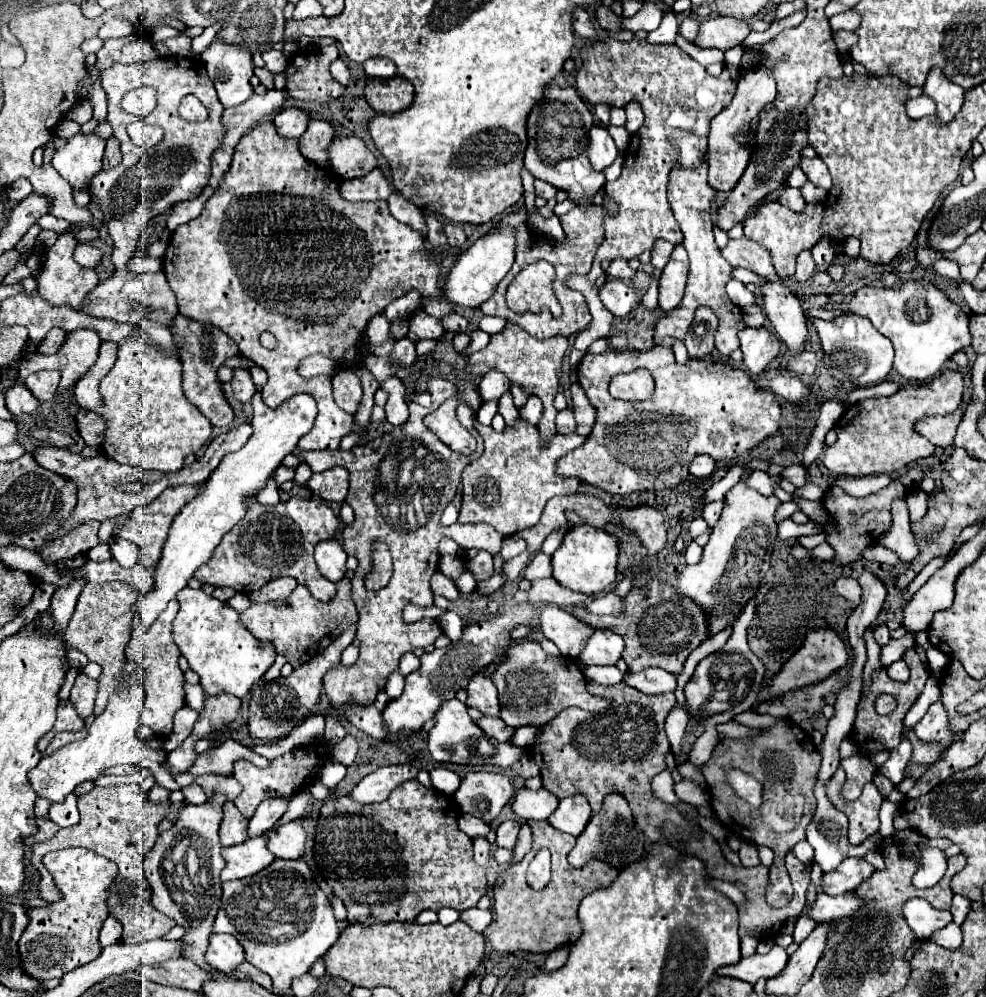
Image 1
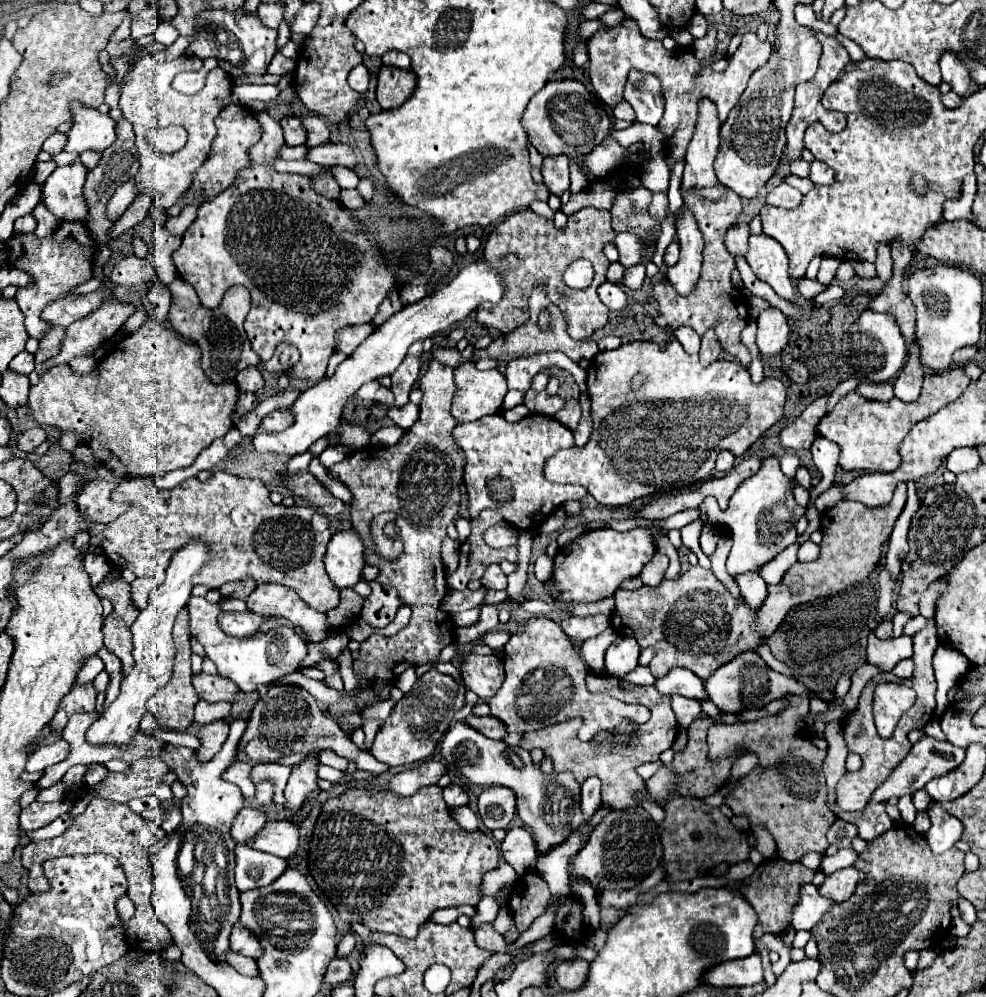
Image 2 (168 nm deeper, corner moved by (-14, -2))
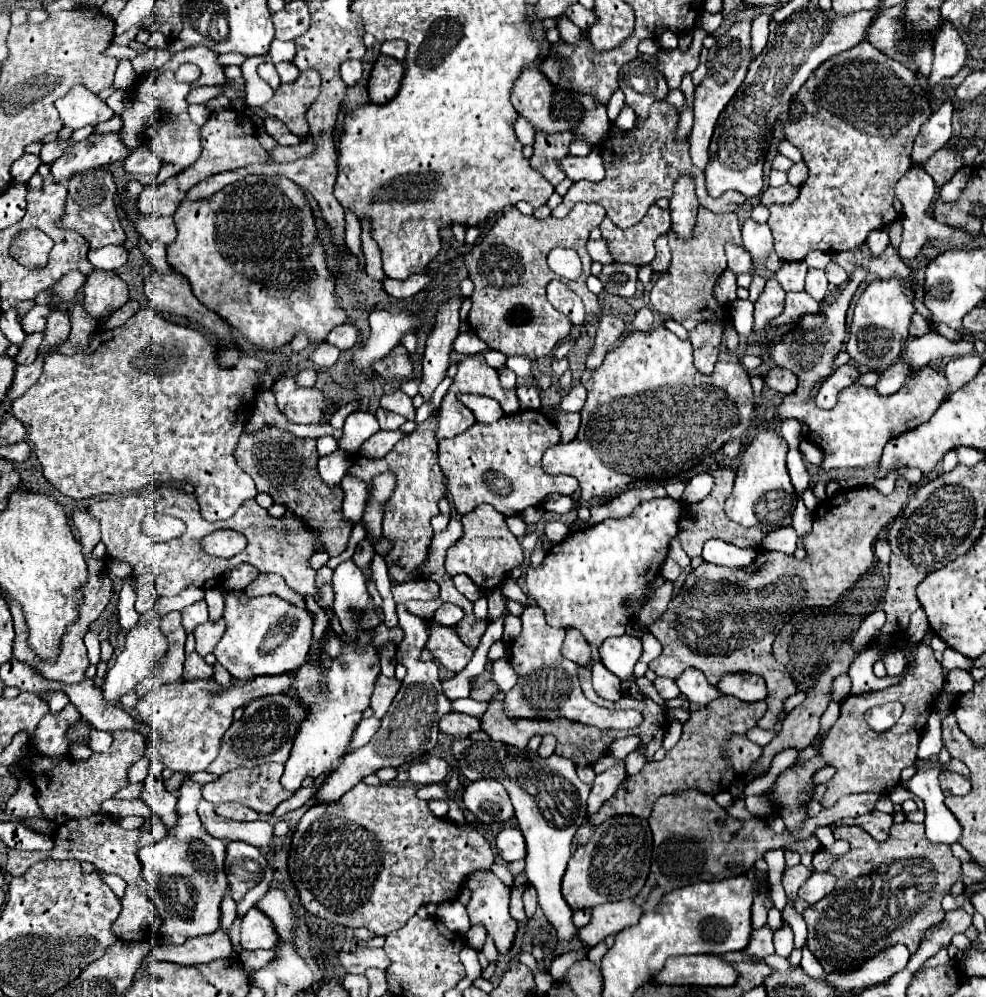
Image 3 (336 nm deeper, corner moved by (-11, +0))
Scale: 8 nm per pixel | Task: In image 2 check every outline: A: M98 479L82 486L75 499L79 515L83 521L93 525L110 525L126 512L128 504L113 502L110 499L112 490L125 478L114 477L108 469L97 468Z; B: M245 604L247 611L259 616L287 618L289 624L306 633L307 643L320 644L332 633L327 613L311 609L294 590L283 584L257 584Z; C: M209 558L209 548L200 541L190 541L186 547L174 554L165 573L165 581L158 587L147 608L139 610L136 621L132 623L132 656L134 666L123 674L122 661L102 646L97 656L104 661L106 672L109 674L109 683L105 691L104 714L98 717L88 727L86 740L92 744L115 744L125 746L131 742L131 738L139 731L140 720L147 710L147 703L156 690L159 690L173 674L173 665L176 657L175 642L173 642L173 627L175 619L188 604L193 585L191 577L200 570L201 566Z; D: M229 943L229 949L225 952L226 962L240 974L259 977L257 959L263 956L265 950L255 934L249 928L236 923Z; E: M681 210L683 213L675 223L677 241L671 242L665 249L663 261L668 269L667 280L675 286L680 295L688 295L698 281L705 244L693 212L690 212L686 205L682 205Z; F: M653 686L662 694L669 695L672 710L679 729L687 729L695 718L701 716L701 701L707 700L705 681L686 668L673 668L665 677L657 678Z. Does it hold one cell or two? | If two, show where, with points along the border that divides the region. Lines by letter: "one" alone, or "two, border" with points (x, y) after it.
A: one
B: one
C: two, border (125, 675), (119, 684), (117, 696), (106, 708)
D: two, border (229, 949), (243, 955), (256, 959)
E: two, border (677, 241), (679, 246), (678, 259), (673, 265), (667, 267)
F: two, border (669, 695), (676, 693), (700, 701)

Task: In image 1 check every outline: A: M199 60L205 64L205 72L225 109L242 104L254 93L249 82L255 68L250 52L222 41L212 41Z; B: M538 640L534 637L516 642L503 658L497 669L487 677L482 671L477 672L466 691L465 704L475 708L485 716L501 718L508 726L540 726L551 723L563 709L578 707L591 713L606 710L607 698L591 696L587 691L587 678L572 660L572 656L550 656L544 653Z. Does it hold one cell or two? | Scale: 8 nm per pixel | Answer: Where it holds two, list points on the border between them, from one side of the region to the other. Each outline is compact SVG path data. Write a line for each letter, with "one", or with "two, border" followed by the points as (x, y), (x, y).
A: one
B: two, border (491, 677), (491, 682), (497, 692), (500, 707), (499, 716)

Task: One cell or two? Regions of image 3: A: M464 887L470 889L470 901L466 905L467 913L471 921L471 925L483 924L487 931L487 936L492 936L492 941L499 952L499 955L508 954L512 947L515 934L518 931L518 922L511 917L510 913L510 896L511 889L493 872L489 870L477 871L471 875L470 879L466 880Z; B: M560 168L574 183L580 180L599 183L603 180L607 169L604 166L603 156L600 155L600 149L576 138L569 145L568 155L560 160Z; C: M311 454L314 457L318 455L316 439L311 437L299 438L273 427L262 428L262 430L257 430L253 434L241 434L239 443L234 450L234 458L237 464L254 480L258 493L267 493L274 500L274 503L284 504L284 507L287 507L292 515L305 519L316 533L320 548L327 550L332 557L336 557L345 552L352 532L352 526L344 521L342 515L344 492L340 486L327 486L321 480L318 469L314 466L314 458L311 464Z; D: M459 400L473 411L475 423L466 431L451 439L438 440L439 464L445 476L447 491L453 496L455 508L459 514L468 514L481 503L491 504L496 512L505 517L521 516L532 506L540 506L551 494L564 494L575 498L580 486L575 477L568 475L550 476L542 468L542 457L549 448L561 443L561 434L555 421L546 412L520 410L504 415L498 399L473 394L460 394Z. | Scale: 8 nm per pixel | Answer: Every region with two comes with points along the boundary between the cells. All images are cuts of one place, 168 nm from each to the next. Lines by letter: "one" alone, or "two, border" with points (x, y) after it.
A: one
B: two, border (594, 148), (581, 156), (568, 155)
C: one
D: two, border (504, 415), (492, 422), (476, 422)

